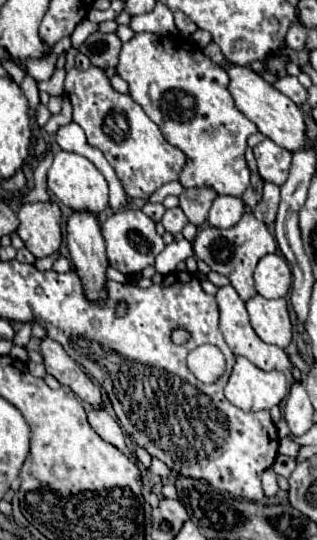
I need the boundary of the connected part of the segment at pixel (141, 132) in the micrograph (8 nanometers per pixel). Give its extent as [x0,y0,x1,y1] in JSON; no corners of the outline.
[64,65,186,201]

